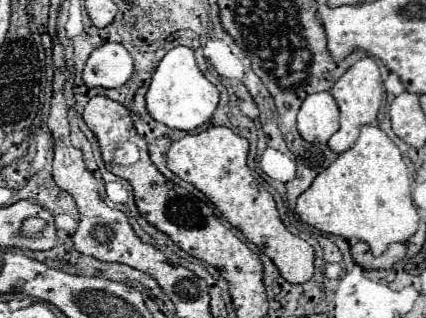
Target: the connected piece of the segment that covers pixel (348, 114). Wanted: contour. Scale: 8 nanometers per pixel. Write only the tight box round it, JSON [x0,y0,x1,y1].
[327,57,383,153]

